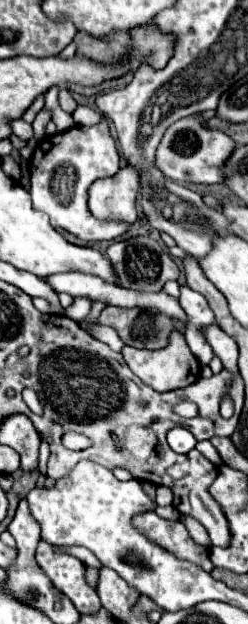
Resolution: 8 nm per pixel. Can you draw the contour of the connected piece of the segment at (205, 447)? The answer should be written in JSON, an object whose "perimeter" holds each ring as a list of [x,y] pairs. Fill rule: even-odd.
{"perimeter":[[[204,440],[204,442],[198,442],[196,444],[196,450],[200,452],[200,454],[204,454],[214,466],[222,466],[222,460],[220,460],[220,456],[214,452],[214,446],[208,442],[208,440]]]}

